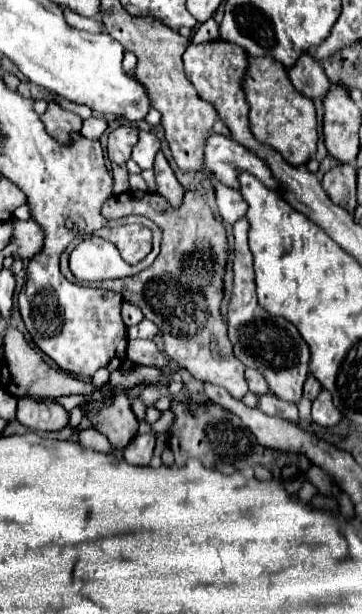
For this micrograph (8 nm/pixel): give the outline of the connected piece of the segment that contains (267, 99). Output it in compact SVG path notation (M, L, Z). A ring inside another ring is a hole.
M260 56L248 58L248 72L244 76L246 100L250 104L250 130L258 142L272 146L292 166L302 166L316 152L316 110L310 98L300 94L288 80L282 62Z

